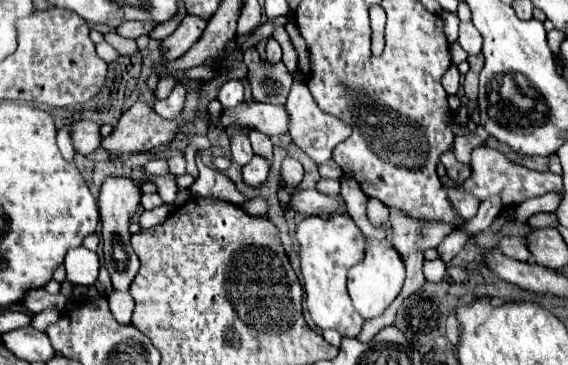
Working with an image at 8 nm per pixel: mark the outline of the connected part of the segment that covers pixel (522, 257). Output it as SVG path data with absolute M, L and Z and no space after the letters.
M504 236L498 244L498 250L508 256L508 258L514 258L514 260L520 260L520 262L528 262L530 260L530 250L528 250L528 244L524 238L520 236Z

